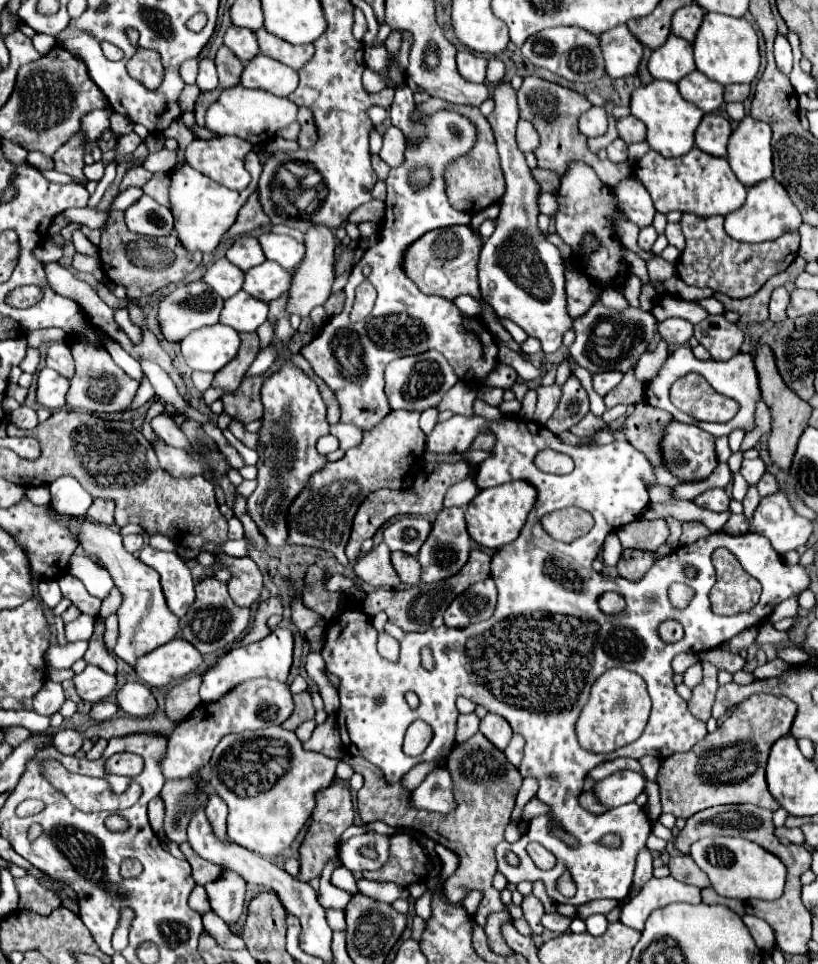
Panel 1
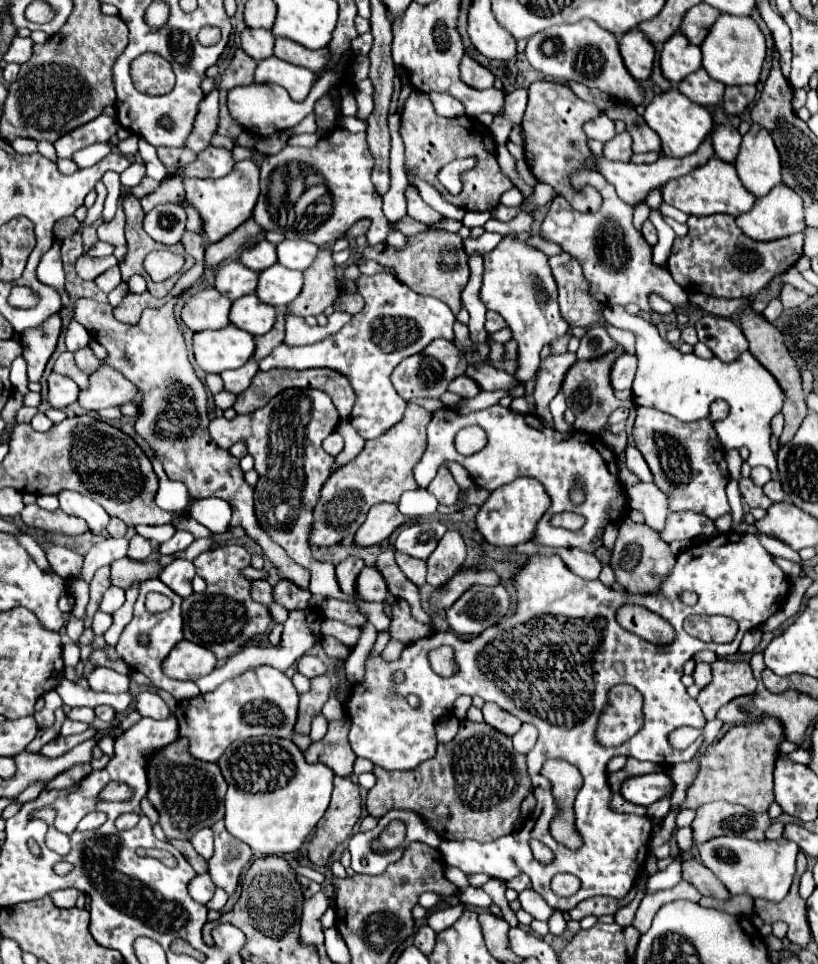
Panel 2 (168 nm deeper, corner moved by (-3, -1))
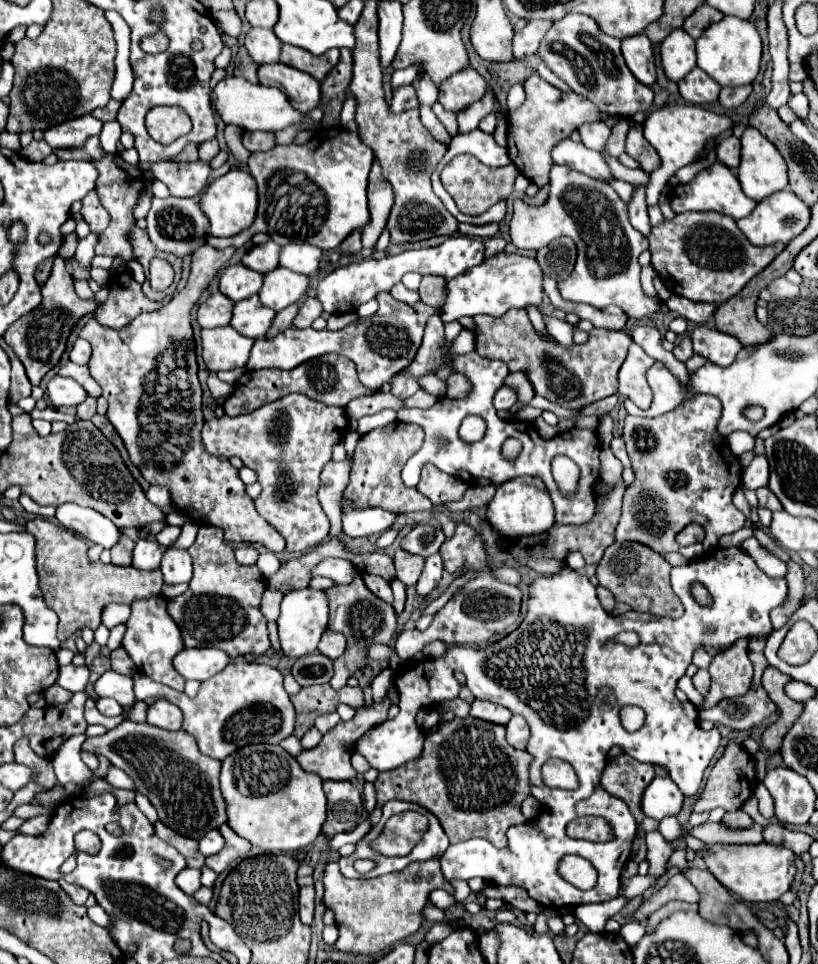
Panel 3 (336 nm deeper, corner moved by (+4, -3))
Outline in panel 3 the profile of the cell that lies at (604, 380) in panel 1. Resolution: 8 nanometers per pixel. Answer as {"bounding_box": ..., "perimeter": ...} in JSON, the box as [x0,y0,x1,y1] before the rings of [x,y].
{"bounding_box":[618,342,654,408],"perimeter":[[[636,342],[630,346],[628,356],[624,360],[624,364],[620,366],[618,372],[618,380],[620,380],[620,388],[618,394],[630,398],[632,402],[636,402],[640,408],[648,408],[650,406],[650,398],[652,392],[646,384],[646,370],[654,364],[654,358],[650,358]]]}

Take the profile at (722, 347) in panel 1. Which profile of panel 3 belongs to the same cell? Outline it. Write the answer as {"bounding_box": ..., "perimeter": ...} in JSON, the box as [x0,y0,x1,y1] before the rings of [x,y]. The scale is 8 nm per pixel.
{"bounding_box":[692,324,742,366],"perimeter":[[[700,324],[694,328],[692,342],[694,342],[696,354],[708,358],[712,364],[718,364],[718,366],[730,366],[736,354],[742,350],[742,344],[734,336],[724,334],[706,324]]]}

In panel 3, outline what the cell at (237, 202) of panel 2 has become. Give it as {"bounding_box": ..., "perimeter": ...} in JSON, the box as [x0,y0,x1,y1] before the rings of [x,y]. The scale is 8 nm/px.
{"bounding_box":[200,168,258,236],"perimeter":[[[234,168],[228,174],[216,178],[208,190],[200,196],[200,210],[210,220],[212,236],[236,236],[244,228],[248,228],[256,216],[258,196],[256,196],[256,180],[244,168]]]}

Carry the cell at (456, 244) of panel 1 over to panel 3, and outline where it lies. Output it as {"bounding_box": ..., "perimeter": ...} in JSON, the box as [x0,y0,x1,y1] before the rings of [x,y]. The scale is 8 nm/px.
{"bounding_box":[420,276,446,308],"perimeter":[[[422,276],[420,300],[428,306],[442,308],[446,304],[446,280],[440,276]]]}

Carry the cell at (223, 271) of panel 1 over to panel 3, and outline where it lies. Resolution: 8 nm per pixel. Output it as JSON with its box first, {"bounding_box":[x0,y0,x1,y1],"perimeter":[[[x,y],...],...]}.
{"bounding_box":[220,264,262,302],"perimeter":[[[232,264],[220,274],[220,292],[232,302],[254,296],[262,286],[262,274],[246,268],[244,264]]]}

